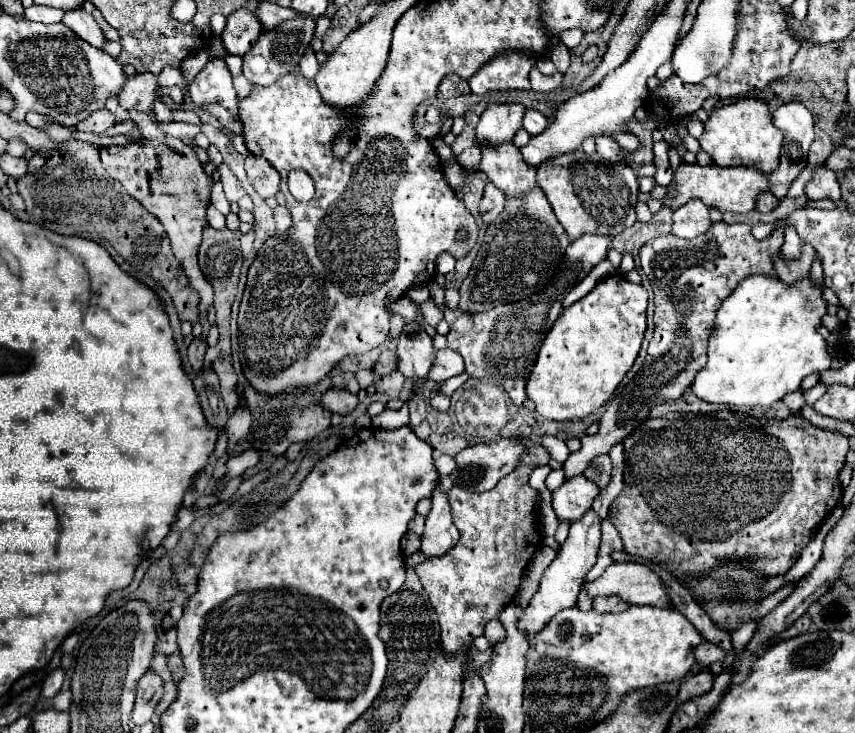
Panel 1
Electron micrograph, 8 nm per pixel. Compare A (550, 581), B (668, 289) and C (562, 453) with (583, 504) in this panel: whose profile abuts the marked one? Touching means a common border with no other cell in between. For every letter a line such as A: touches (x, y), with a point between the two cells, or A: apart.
A: touches (580, 517)
B: touches (574, 477)
C: apart

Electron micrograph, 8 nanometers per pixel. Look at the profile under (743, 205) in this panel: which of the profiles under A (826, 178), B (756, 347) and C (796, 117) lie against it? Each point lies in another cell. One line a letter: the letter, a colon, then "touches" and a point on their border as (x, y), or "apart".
A: apart
B: apart
C: touches (769, 182)

